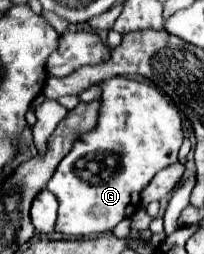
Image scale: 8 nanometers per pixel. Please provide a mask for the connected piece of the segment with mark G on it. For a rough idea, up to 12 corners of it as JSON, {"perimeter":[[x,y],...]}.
{"perimeter":[[112,77],[48,181],[56,231],[112,231],[178,161],[182,119]]}

